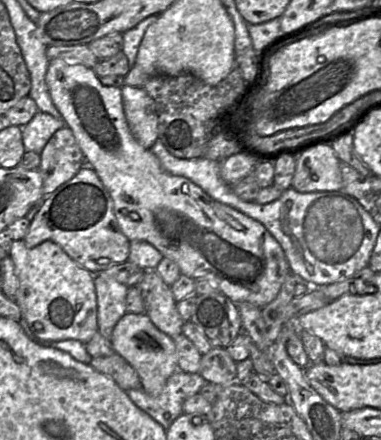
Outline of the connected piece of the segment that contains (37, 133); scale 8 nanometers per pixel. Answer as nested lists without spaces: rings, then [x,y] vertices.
[[[38,111],[28,124],[19,126],[22,130],[24,149],[41,154],[51,136],[64,126],[66,125],[63,119]]]

